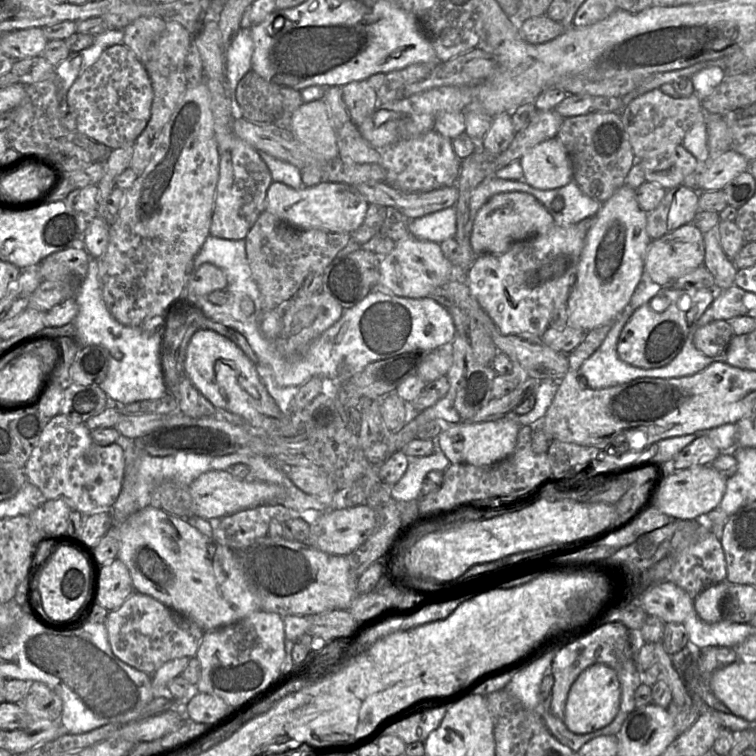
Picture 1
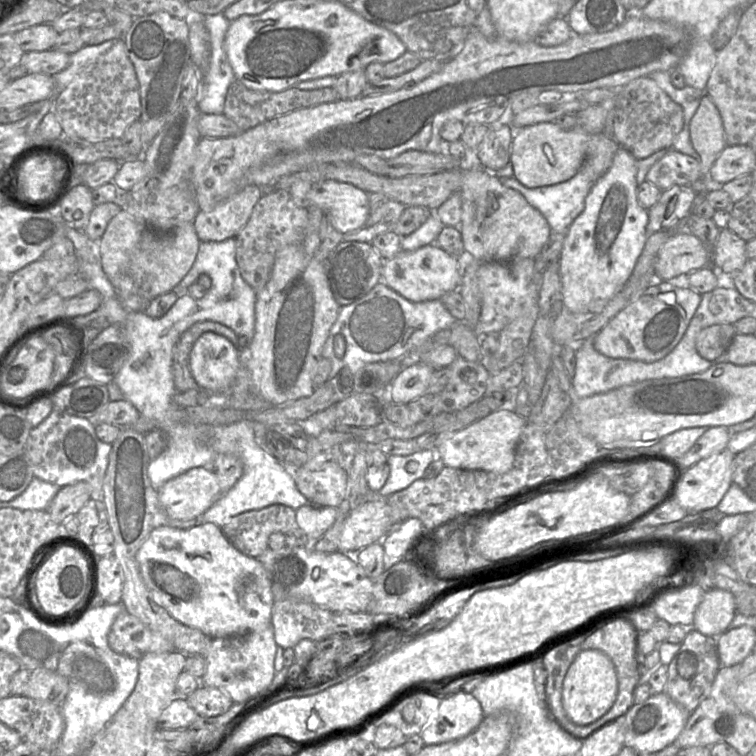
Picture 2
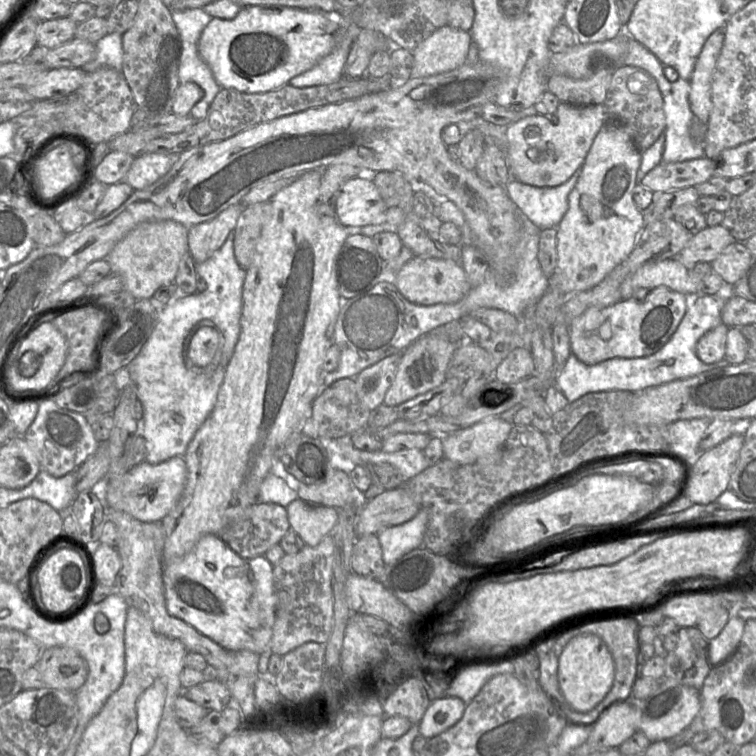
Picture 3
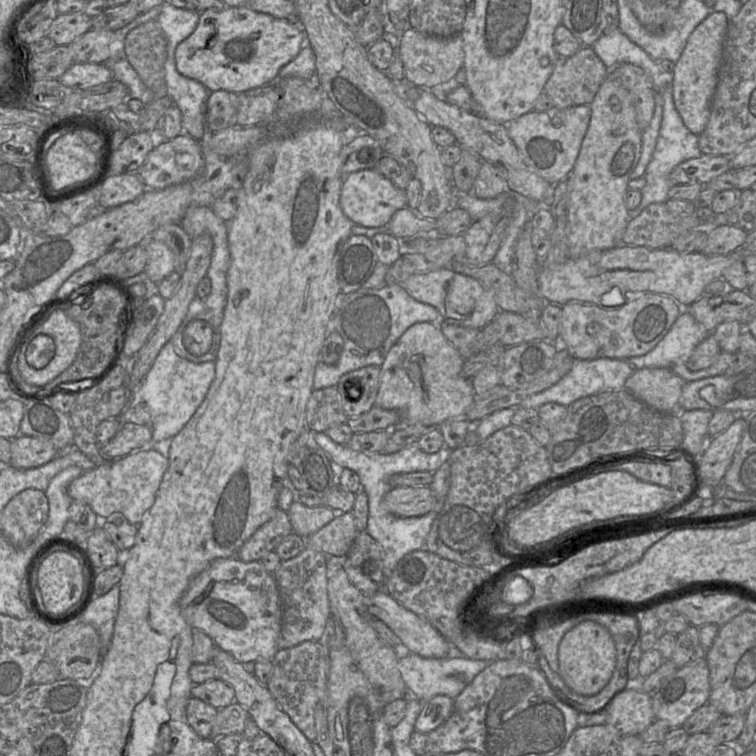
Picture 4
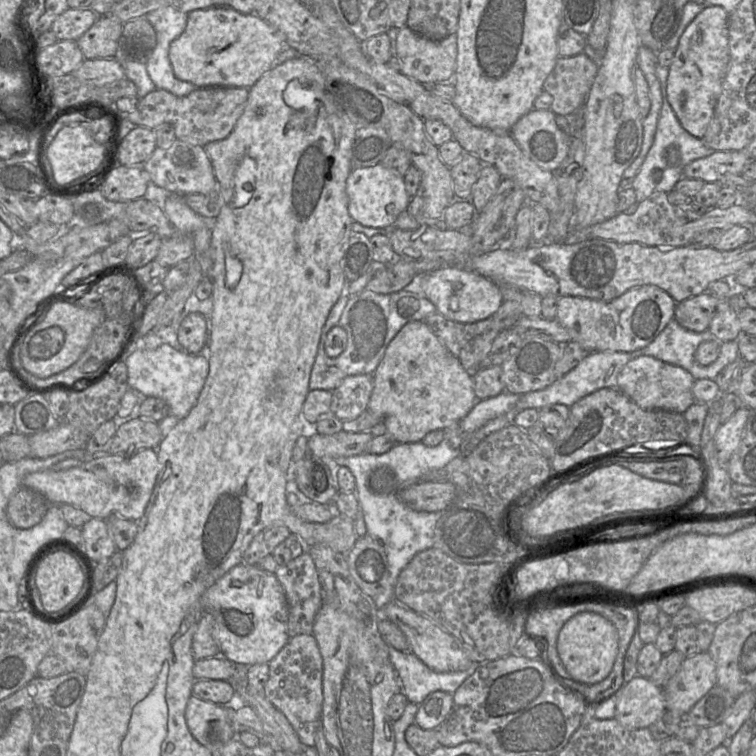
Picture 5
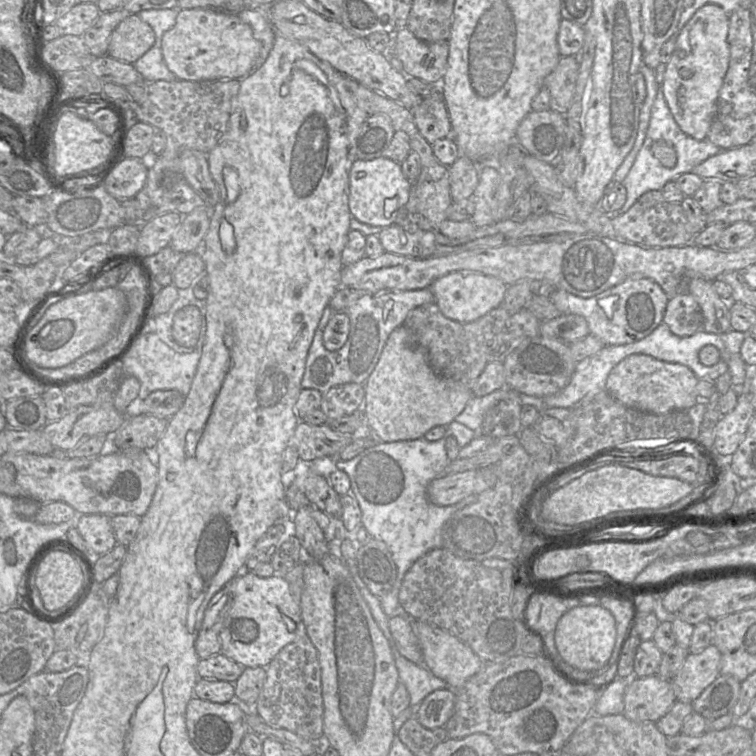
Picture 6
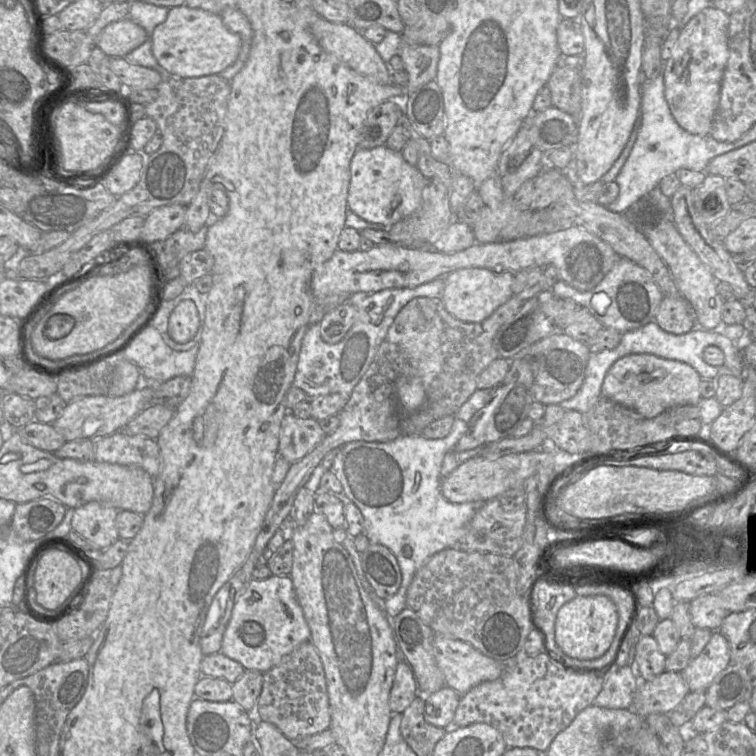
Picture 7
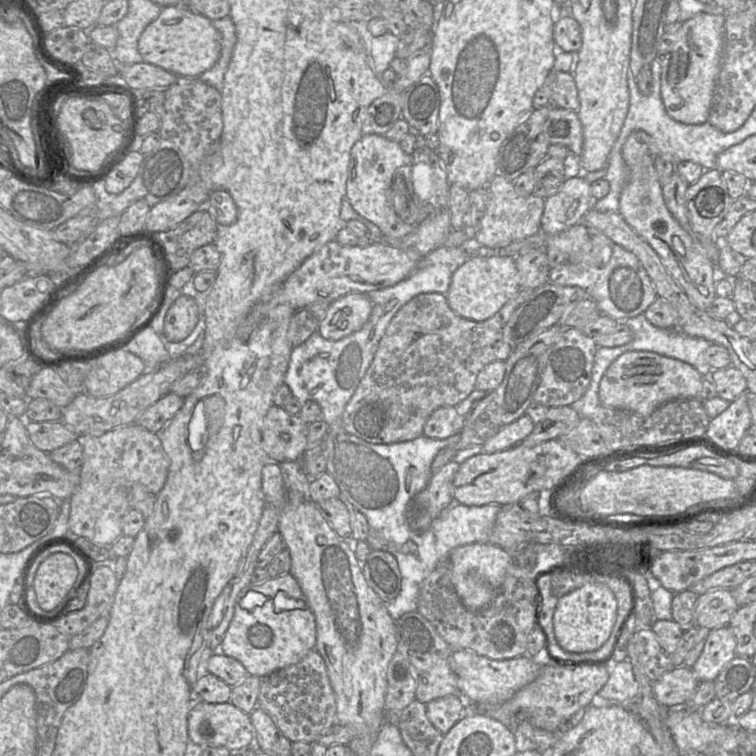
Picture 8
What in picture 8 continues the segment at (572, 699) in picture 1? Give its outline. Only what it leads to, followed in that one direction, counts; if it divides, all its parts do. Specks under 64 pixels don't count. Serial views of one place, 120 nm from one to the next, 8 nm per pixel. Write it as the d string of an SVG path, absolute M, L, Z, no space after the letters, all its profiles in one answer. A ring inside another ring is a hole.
M586 583L558 599L553 628L558 644L566 651L584 653L598 650L609 639L617 618L617 599L602 583Z

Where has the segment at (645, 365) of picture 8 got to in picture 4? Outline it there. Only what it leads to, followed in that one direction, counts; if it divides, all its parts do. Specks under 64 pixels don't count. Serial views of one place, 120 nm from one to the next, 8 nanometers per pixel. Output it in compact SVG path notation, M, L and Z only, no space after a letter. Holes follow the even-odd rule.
M643 368L635 371L625 382L624 389L649 407L664 414L680 414L680 396L685 381L666 368Z

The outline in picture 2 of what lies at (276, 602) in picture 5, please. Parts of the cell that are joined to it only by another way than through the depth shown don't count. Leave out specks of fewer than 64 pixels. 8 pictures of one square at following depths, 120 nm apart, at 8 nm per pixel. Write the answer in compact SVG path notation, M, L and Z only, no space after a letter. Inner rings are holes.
M201 523L188 529L178 529L168 526L160 526L154 529L138 550L137 562L142 579L154 601L165 608L173 618L186 626L196 628L211 638L224 638L254 631L261 631L270 626L274 596L271 580L266 569L258 558L250 557L240 552L226 538L221 528L213 523Z

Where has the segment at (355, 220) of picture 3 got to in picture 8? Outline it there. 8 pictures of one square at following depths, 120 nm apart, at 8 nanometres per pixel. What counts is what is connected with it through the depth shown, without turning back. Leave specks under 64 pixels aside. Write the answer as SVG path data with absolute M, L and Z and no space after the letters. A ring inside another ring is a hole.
M363 135L352 147L348 178L346 183L346 198L353 209L362 217L377 225L382 234L393 238L402 238L412 233L418 227L405 223L397 217L394 207L389 203L388 191L397 173L408 183L408 191L415 199L412 185L413 157L401 148L400 143L389 140L384 135Z

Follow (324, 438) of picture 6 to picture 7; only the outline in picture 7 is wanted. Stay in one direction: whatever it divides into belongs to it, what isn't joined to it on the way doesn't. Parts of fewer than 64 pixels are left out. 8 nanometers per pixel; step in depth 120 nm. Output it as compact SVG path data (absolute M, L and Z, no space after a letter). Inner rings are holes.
M287 412L281 422L279 455L290 464L301 460L326 437L314 418L302 419Z

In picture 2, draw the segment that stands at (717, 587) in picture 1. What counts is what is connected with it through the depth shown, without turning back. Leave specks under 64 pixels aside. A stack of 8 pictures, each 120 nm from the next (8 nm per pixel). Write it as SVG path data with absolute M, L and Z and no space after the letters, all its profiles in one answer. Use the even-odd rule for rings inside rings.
M722 589L704 593L694 616L694 629L701 634L717 638L728 630L737 613L735 597Z

